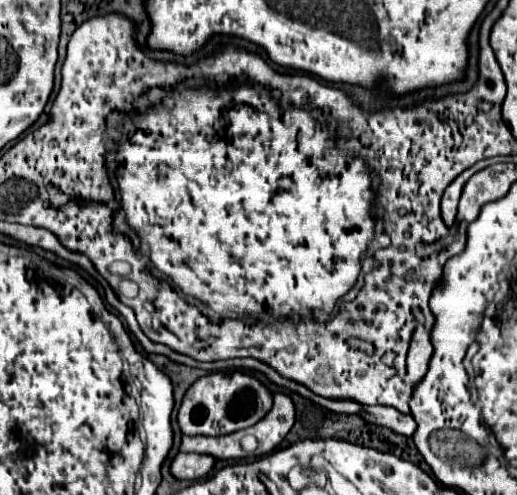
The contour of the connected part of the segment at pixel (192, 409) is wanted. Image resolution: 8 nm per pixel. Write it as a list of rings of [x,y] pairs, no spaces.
[[[220,370],[198,378],[186,392],[178,410],[178,424],[182,434],[220,436],[250,428],[260,422],[272,408],[272,392],[254,376],[242,370]]]

